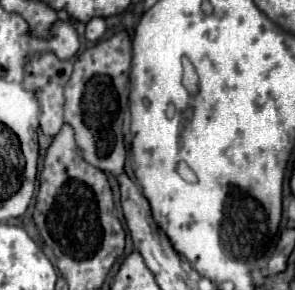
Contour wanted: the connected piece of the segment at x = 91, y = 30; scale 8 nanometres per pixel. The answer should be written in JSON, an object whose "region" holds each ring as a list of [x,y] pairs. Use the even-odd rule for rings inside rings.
{"region":[[[95,17],[95,19],[91,19],[91,21],[87,23],[85,37],[87,37],[89,41],[99,41],[99,39],[103,37],[103,33],[105,33],[105,19]]]}

